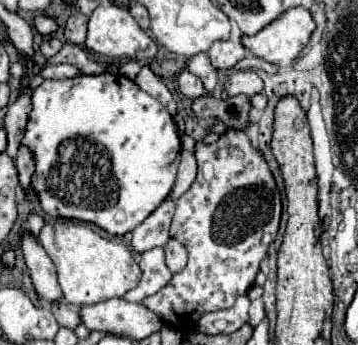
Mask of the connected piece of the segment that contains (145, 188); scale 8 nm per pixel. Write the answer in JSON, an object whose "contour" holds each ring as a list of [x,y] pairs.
{"contour":[[[99,74],[99,76],[77,76],[73,80],[45,80],[41,86],[33,90],[33,110],[27,122],[27,132],[23,136],[23,144],[33,150],[35,156],[35,174],[31,178],[33,190],[39,196],[41,208],[53,216],[53,218],[77,218],[83,222],[91,222],[99,228],[103,228],[107,234],[113,236],[123,236],[127,232],[133,232],[171,192],[173,182],[175,182],[175,172],[179,166],[180,152],[182,151],[181,140],[177,136],[177,126],[171,118],[171,114],[147,92],[143,92],[133,80],[121,74]]]}

